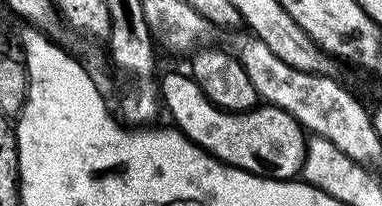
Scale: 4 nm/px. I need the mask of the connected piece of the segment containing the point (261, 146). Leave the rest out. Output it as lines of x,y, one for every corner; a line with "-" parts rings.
171,71
161,79
161,99
165,104
165,111
171,114
170,122
184,135
189,136
202,151
208,151
214,159
227,163
242,171
254,175
263,175
267,179
294,180
302,172
303,164
307,162
309,154
309,139
305,130
289,112
283,108
270,105
256,105
250,111
223,111
203,96
201,90
190,74

